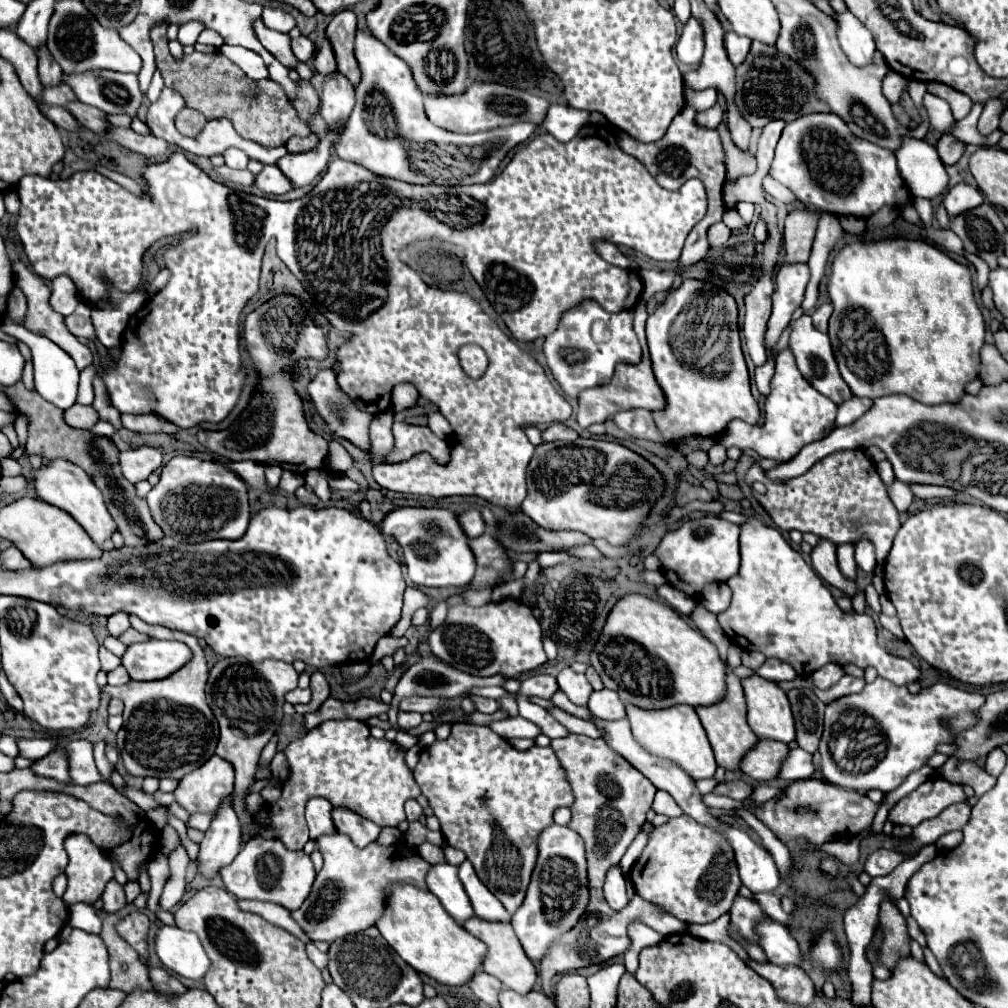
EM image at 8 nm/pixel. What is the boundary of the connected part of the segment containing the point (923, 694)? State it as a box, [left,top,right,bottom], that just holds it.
[819,678,985,792]

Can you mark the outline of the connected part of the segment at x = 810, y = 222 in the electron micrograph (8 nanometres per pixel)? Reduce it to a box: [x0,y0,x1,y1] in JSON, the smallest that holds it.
[783,208,821,264]

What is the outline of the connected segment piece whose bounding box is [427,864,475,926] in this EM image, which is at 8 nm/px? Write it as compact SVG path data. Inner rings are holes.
M433 864L427 874L427 888L433 892L443 908L453 916L457 924L463 926L465 920L473 918L473 906L463 890L463 884L457 876L457 866L453 864Z

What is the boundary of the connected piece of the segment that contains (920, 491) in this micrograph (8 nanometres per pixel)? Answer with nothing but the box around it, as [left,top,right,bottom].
[911,486,955,500]

